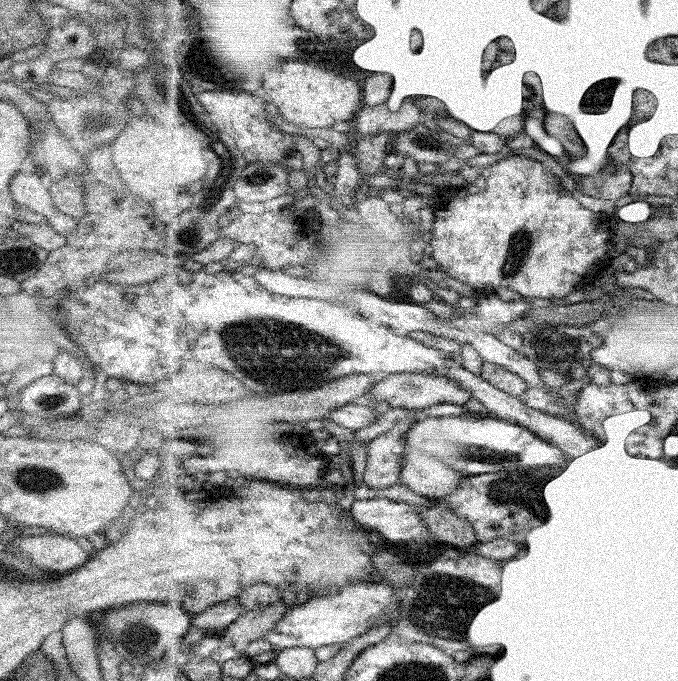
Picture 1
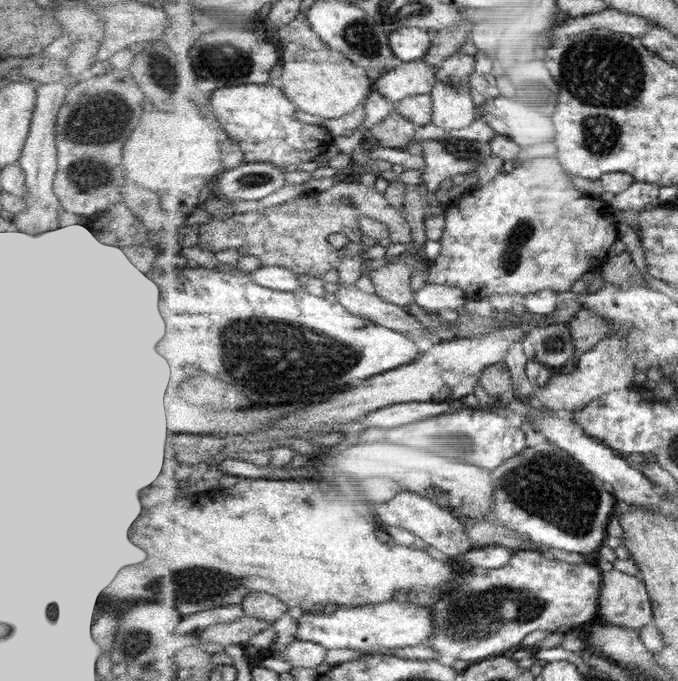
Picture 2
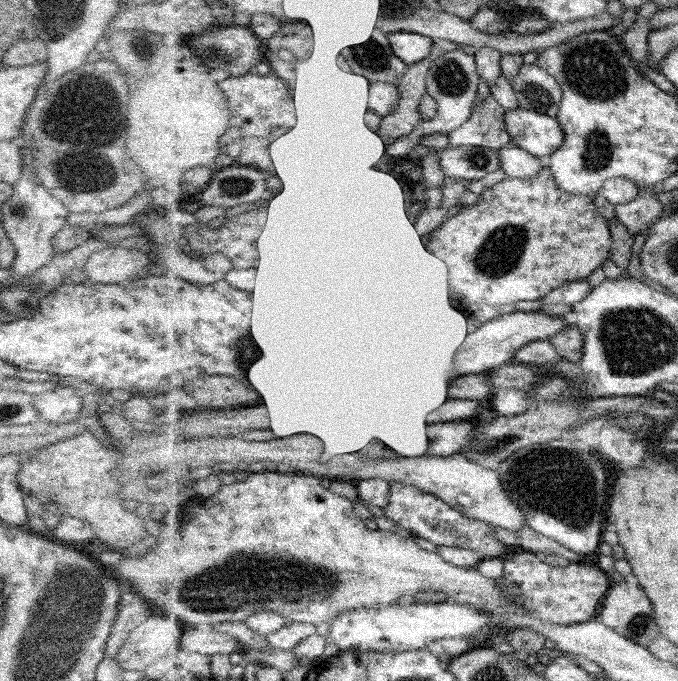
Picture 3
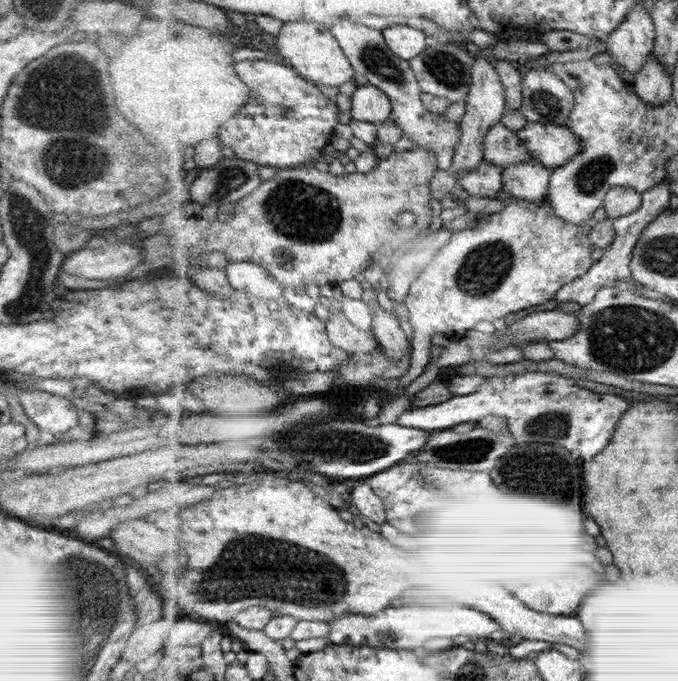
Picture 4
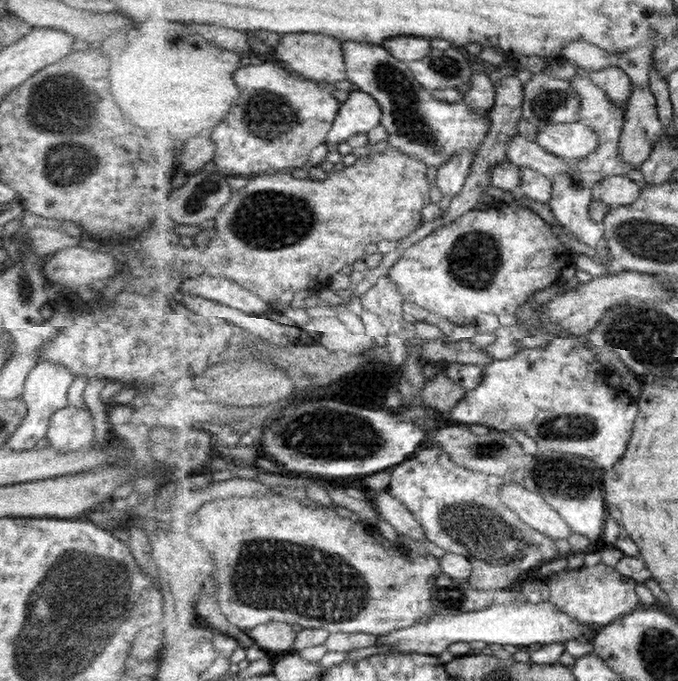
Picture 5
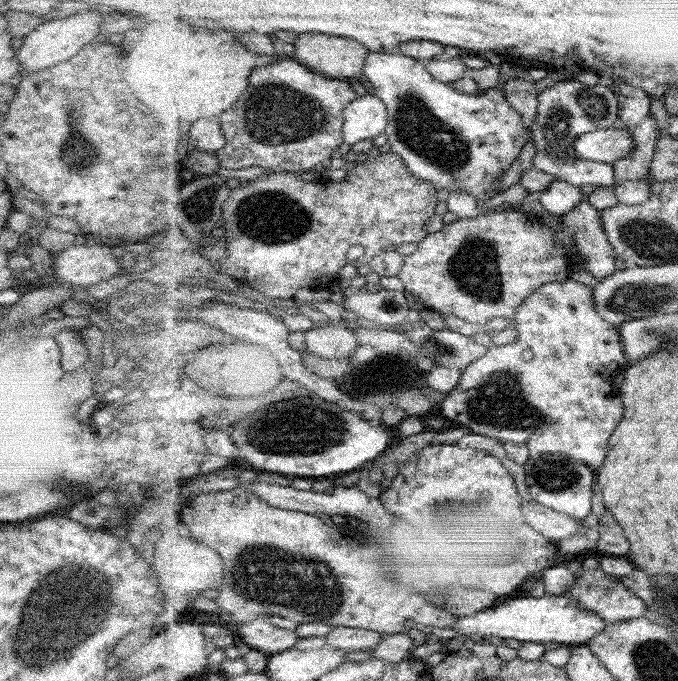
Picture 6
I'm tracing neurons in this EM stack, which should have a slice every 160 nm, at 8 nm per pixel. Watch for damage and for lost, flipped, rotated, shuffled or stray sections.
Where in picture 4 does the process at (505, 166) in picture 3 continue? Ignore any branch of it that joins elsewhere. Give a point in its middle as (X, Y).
(531, 181)

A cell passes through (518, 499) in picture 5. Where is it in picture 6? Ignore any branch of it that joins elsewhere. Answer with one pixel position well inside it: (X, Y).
(557, 526)

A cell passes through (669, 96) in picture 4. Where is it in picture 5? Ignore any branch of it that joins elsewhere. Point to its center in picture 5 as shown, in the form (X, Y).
(642, 130)

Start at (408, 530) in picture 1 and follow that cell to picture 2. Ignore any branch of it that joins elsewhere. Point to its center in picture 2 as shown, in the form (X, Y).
(437, 526)

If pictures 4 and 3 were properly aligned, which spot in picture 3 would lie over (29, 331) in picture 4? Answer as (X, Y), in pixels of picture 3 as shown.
(31, 332)

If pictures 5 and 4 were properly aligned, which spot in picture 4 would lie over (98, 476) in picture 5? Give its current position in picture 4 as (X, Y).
(85, 478)

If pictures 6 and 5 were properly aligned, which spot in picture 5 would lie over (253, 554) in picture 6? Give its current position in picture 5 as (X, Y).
(264, 554)

